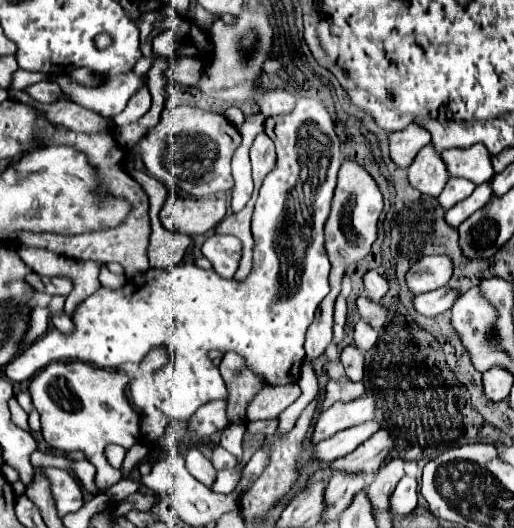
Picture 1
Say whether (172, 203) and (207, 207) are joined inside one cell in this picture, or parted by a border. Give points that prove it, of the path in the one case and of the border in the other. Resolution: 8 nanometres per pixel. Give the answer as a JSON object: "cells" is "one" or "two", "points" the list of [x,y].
{"cells":"one","points":[[187,216]]}

